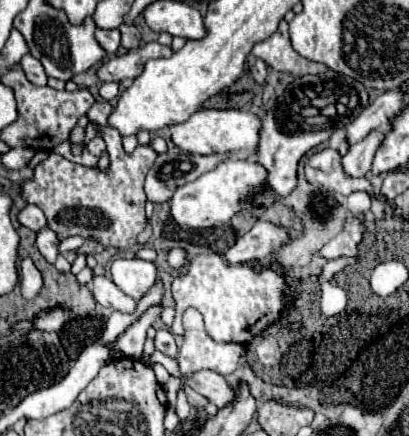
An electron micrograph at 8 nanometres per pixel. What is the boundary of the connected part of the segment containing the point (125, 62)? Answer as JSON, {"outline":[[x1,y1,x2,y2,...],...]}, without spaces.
{"outline":[[148,42,138,50,130,50,124,56,108,58,98,70,96,76,100,82,122,82,126,78,136,78,142,74,146,60,150,58,168,58,172,54,170,46,162,46,158,42]]}

